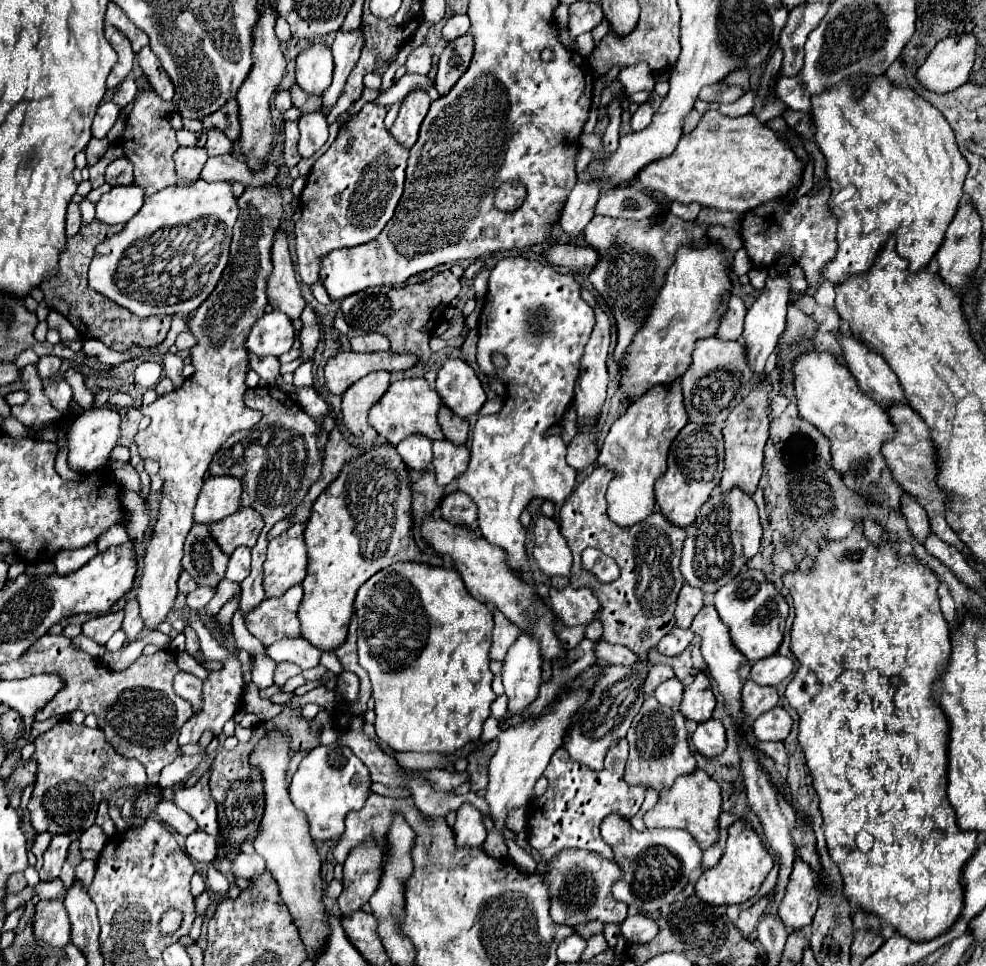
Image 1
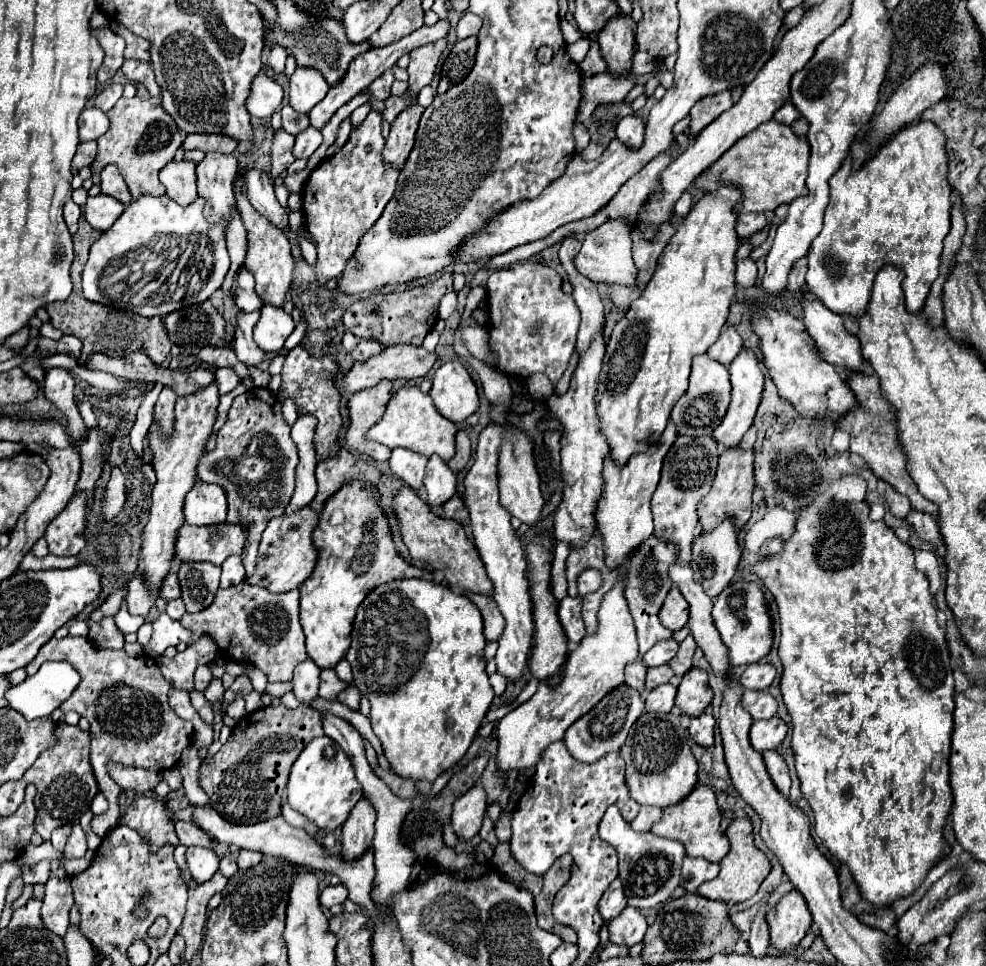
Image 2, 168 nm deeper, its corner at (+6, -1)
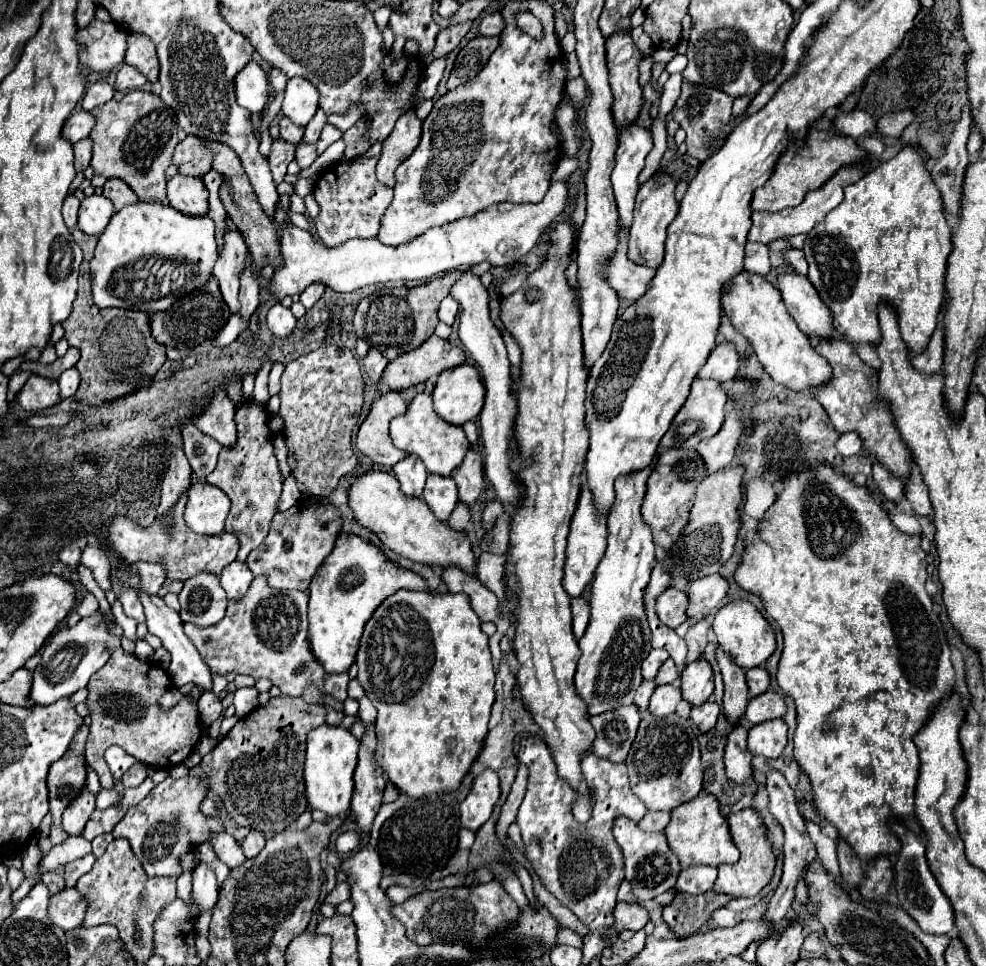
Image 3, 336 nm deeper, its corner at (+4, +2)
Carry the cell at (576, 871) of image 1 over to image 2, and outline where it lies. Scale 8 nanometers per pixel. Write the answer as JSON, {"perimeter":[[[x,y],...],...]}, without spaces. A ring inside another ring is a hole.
{"perimeter":[[[616,878],[604,892],[604,896],[600,898],[600,914],[602,918],[608,922],[612,918],[616,918],[624,908],[626,908],[626,896],[624,896],[624,888],[622,888],[622,882],[620,878]]]}

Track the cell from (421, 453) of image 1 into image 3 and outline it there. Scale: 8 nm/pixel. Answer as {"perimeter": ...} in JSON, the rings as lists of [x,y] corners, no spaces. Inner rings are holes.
{"perimeter":[[[408,455],[400,463],[396,463],[392,469],[394,469],[396,479],[400,481],[402,493],[406,493],[410,497],[420,497],[422,495],[428,471],[426,471],[424,463],[420,463],[420,459],[416,455]]]}

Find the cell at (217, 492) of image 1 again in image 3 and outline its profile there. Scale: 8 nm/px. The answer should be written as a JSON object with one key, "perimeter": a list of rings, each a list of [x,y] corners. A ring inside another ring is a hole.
{"perimeter":[[[194,483],[188,493],[184,511],[186,525],[202,535],[216,535],[224,531],[224,519],[230,511],[228,495],[210,483]]]}

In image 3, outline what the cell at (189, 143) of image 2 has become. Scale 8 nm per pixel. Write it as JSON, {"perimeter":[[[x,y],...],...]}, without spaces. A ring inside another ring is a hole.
{"perimeter":[[[188,135],[184,141],[178,143],[174,151],[174,165],[184,175],[202,177],[212,167],[214,153],[206,147],[206,139],[198,139],[196,135]]]}

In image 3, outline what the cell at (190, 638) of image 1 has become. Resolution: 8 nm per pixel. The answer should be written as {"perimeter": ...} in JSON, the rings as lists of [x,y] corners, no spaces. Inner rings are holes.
{"perimeter":[[[202,691],[198,699],[198,711],[200,711],[200,721],[202,727],[208,729],[210,723],[222,713],[222,703],[214,691]]]}

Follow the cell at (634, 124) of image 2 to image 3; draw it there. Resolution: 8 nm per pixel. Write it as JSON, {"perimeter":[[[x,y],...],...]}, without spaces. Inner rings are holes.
{"perimeter":[[[630,125],[620,131],[620,145],[616,151],[616,167],[612,171],[612,187],[620,225],[632,223],[634,197],[638,193],[638,175],[644,169],[646,155],[652,151],[652,135],[640,125]]]}

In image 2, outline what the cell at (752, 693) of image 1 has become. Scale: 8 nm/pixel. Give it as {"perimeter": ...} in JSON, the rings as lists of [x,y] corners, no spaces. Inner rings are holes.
{"perimeter":[[[744,690],[742,694],[742,706],[754,720],[766,720],[776,714],[776,700],[772,698],[770,692],[754,692],[754,690]]]}

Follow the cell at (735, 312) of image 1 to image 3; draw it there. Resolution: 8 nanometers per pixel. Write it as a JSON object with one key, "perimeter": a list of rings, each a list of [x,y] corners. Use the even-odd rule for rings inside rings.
{"perimeter":[[[720,341],[712,349],[712,353],[710,353],[706,365],[700,369],[698,377],[716,379],[720,383],[726,383],[736,377],[738,365],[740,365],[740,355],[736,351],[736,345],[732,341]]]}

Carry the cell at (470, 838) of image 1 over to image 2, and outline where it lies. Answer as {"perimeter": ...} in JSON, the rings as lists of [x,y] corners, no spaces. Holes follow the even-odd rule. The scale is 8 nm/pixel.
{"perimeter":[[[474,786],[454,802],[454,810],[452,810],[454,832],[460,838],[470,840],[480,832],[484,814],[486,814],[486,792],[482,786]]]}

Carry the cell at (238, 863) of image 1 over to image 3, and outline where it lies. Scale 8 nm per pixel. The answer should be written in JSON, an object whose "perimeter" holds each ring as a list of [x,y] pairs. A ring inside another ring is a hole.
{"perimeter":[[[250,831],[250,833],[244,837],[244,841],[242,841],[244,857],[246,857],[246,859],[254,859],[254,857],[262,851],[264,843],[266,843],[266,835],[264,835],[264,833]]]}

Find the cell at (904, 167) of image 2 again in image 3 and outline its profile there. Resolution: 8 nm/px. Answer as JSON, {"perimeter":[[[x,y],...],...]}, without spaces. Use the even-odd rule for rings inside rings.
{"perimeter":[[[904,145],[896,157],[880,163],[860,181],[844,187],[844,201],[826,215],[824,223],[808,233],[804,243],[808,279],[830,307],[838,335],[856,343],[876,345],[880,341],[876,307],[880,301],[888,301],[898,313],[902,339],[914,353],[928,343],[928,335],[932,335],[932,327],[936,327],[936,311],[944,299],[946,259],[950,251],[952,231],[946,223],[942,195],[930,177],[926,151],[920,145]]]}

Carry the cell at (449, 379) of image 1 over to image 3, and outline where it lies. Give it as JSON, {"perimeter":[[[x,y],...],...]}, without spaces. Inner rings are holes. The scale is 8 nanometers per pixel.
{"perimeter":[[[462,363],[438,375],[432,393],[434,411],[452,425],[464,425],[480,415],[484,385],[474,365]]]}

